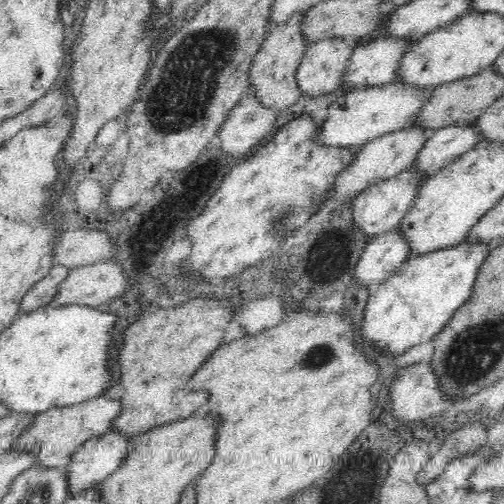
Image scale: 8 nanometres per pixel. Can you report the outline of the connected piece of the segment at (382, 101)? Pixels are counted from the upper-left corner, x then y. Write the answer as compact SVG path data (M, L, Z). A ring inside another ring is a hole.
M399 81L383 84L380 87L348 90L328 106L326 119L311 136L311 142L315 146L349 148L355 152L374 138L409 127L415 114L428 98L428 94L426 90L414 90L413 86L405 86Z

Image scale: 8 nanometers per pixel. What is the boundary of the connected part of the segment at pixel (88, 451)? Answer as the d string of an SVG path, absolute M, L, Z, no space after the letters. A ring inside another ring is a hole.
M104 434L76 447L66 464L65 490L70 498L79 497L86 490L95 489L120 464L130 439L120 435Z

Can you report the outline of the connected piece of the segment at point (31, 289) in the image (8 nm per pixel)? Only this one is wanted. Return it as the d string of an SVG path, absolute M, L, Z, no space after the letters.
M54 265L48 272L33 282L20 297L20 310L24 312L35 311L42 308L51 299L56 285L66 276L68 268Z

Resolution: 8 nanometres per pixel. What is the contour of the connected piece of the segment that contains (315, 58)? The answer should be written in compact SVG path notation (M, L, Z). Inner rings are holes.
M326 38L308 44L295 72L301 94L314 98L336 90L355 44L344 38Z

